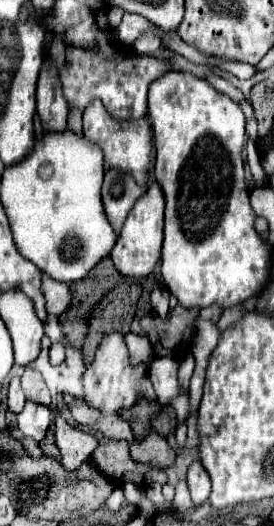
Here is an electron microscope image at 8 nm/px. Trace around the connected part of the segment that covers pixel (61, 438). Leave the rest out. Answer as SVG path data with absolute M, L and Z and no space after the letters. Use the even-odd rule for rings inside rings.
M56 415L56 447L62 453L62 465L68 471L76 471L98 447L98 439L86 431L80 431L66 423L62 415Z

